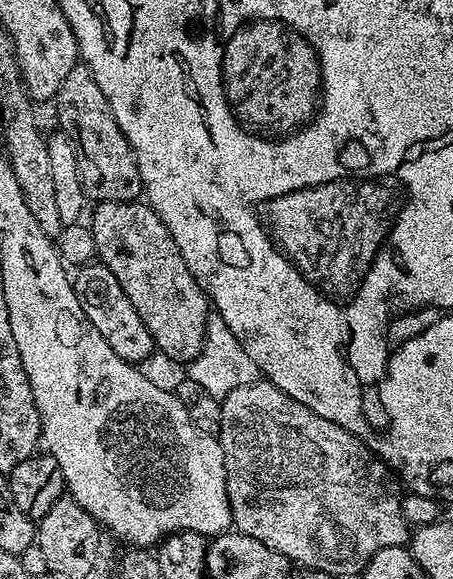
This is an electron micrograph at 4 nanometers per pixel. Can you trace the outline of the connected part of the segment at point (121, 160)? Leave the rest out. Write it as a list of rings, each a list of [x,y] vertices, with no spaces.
[[[78,63],[66,75],[62,87],[58,87],[54,98],[56,117],[60,120],[59,132],[67,135],[78,159],[78,175],[82,179],[82,191],[89,202],[101,201],[131,201],[135,202],[141,196],[140,172],[134,151],[122,135],[122,127],[118,127],[118,119],[114,119],[114,111],[110,111],[110,103],[106,103],[106,95],[102,95],[98,83],[94,83],[94,75],[82,63]]]

